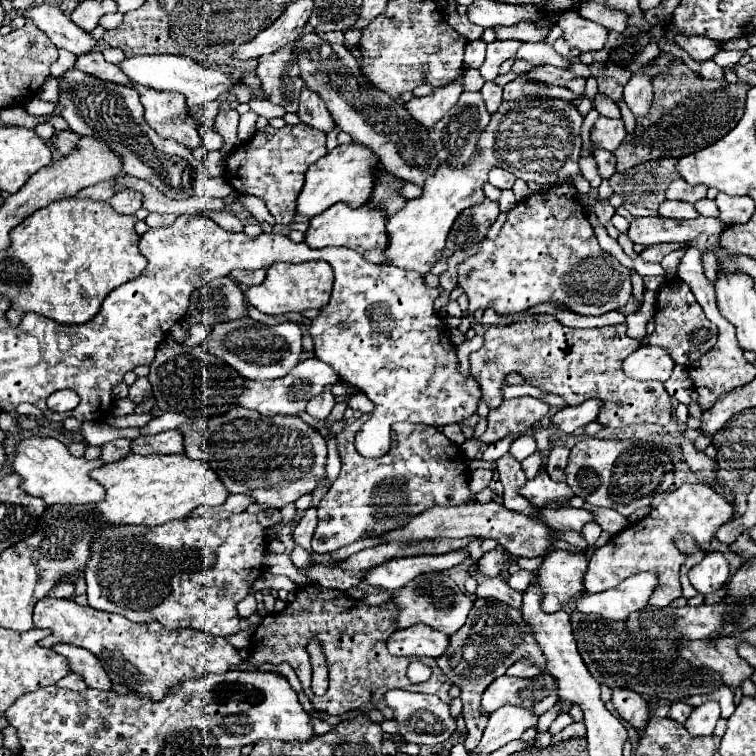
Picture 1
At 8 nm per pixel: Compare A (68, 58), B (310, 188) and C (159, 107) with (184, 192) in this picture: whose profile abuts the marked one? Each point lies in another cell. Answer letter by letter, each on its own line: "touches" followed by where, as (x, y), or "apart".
A: touches (66, 71)
B: apart
C: touches (151, 127)

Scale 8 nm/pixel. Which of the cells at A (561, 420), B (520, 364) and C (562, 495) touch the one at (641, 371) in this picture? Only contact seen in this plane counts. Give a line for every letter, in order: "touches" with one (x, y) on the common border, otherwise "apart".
A: apart
B: touches (631, 376)
C: apart

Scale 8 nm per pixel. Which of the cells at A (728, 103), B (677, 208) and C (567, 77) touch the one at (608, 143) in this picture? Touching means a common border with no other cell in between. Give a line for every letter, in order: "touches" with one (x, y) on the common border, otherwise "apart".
A: touches (620, 143)
B: apart
C: apart

